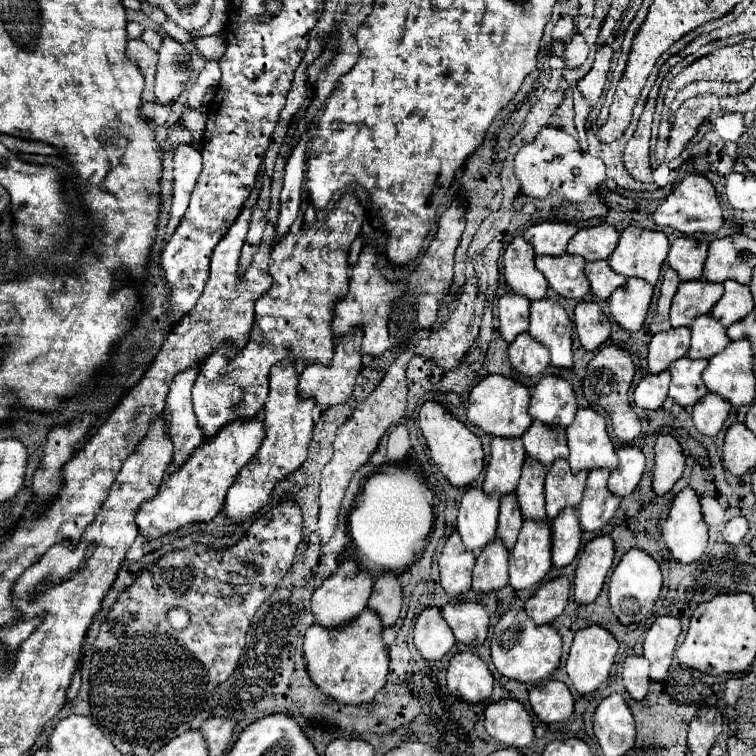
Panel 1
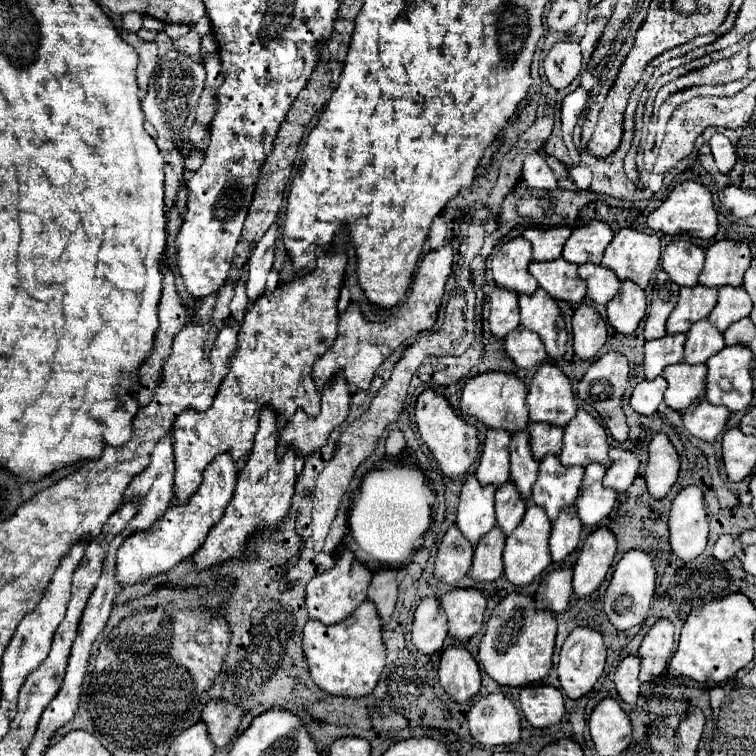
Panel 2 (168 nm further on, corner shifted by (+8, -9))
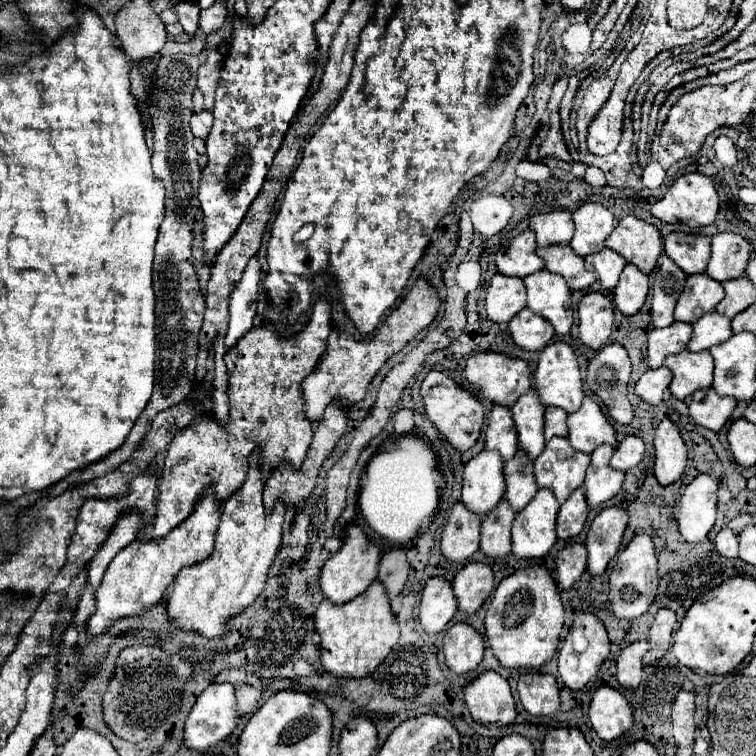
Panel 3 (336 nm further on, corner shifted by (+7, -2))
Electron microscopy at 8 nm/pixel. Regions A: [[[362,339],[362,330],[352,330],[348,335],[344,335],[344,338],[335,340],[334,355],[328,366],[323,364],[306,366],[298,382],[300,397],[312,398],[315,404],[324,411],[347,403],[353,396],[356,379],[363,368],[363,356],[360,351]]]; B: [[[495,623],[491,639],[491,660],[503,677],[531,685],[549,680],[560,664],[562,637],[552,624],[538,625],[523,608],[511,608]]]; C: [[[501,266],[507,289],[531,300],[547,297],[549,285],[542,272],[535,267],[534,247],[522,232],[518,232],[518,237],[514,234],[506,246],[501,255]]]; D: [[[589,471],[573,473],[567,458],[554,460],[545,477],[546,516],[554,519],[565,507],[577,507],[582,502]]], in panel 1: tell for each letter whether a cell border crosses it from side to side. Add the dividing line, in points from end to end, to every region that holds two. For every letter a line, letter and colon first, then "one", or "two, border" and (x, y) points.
A: one
B: one
C: one
D: one

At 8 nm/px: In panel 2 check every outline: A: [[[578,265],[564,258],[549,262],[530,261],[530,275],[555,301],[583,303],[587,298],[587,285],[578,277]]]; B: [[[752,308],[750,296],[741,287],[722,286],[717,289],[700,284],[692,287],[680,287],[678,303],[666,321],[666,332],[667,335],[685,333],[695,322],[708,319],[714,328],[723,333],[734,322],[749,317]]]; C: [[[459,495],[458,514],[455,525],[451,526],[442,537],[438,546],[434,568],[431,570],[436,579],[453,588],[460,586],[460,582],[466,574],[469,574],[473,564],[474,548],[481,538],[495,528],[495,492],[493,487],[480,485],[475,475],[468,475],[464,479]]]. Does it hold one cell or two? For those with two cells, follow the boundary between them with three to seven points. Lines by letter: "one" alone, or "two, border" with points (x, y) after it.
A: one
B: two, border (718, 289), (716, 303), (707, 318)
C: two, border (455, 524), (461, 535), (473, 548)

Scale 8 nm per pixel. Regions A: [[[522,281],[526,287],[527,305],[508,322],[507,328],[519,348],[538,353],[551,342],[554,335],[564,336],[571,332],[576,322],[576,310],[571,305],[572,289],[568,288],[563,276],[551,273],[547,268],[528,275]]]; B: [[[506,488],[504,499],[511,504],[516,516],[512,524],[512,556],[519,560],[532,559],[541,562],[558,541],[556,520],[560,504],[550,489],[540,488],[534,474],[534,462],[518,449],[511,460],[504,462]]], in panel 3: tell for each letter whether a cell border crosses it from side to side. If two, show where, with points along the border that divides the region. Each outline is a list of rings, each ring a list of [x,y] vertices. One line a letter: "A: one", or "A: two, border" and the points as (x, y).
A: two, border (526, 308), (543, 316), (556, 333)
B: two, border (540, 488), (528, 501), (516, 512)

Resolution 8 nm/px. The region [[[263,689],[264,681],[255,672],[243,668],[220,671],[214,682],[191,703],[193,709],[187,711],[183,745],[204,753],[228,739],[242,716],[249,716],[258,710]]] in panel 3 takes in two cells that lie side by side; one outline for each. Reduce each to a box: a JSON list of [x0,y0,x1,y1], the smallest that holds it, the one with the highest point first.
[[214,668,264,716],[182,682,242,753]]

